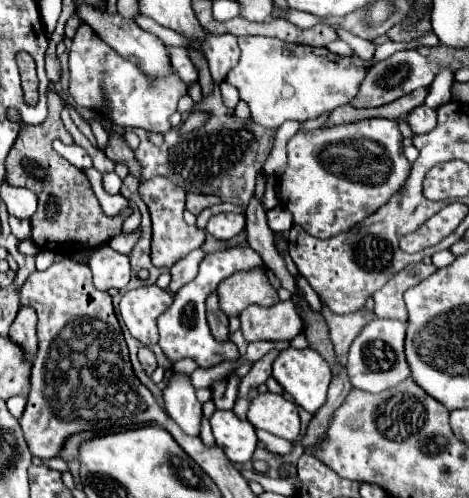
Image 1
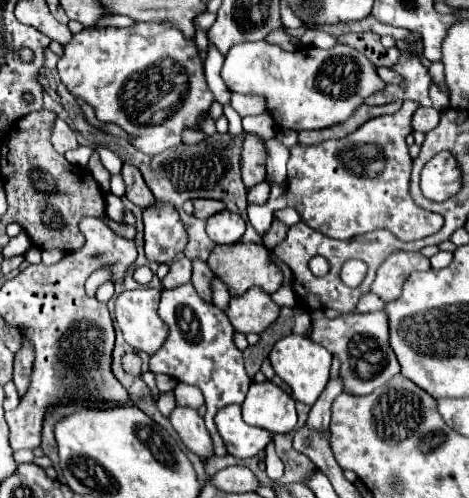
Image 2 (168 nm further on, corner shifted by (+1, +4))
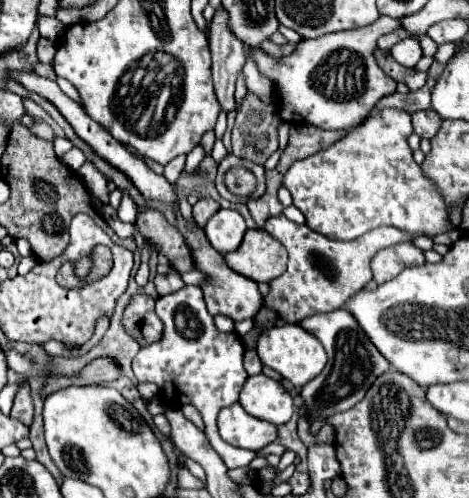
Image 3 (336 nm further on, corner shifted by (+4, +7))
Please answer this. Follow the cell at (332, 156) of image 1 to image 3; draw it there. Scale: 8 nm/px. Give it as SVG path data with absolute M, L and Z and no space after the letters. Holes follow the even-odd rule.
M382 109L370 115L344 139L336 141L328 149L322 149L306 159L296 161L284 175L284 185L292 193L294 205L304 213L306 225L330 239L350 241L366 231L382 225L392 225L408 233L426 233L430 237L450 229L446 221L446 203L434 193L432 183L422 177L420 165L412 159L412 149L406 139L412 133L410 113L404 109Z

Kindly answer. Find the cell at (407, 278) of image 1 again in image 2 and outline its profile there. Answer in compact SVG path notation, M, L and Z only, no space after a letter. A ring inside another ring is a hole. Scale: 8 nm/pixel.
M395 252L393 256L387 256L385 262L379 266L371 290L385 302L397 300L407 276L415 270L429 270L429 268L431 268L429 260L421 252Z

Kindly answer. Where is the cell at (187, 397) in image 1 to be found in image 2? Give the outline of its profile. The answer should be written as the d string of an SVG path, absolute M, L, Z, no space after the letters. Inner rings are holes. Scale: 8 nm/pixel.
M175 408L171 414L171 426L179 434L181 442L197 454L201 460L215 456L211 436L203 424L203 418L193 408Z

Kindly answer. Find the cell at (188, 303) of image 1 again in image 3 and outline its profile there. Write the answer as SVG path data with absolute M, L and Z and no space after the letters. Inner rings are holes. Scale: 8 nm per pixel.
M182 287L176 293L162 295L156 301L156 315L164 321L164 337L158 345L148 349L140 349L132 361L132 369L136 379L154 381L160 391L166 407L182 407L184 403L192 403L206 425L206 435L216 453L222 457L228 469L246 467L256 455L246 449L238 449L228 445L218 435L216 417L222 407L228 407L238 401L238 393L248 379L244 371L242 357L244 345L236 333L220 333L214 325L214 317L208 313L204 303L204 293L200 287Z

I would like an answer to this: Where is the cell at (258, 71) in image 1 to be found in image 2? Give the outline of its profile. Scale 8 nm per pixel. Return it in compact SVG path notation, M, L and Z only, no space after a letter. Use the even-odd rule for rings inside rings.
M243 42L225 56L223 72L231 92L261 94L267 100L267 112L279 128L287 130L321 130L345 122L373 92L385 88L375 66L355 48L335 44L329 50L303 46L295 52L285 52L275 44Z

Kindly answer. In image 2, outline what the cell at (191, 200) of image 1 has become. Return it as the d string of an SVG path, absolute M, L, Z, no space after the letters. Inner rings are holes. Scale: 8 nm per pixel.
M193 200L193 206L195 206L195 212L193 214L197 218L201 218L201 220L207 220L209 216L225 210L225 204L217 202L217 200Z

